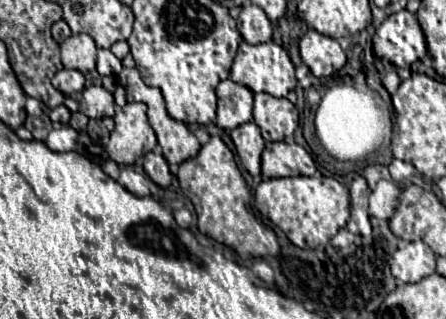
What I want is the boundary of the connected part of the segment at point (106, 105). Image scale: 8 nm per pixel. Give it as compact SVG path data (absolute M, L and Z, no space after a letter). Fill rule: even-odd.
M103 85L87 87L81 91L79 109L91 119L111 117L113 115L113 93L107 91Z

